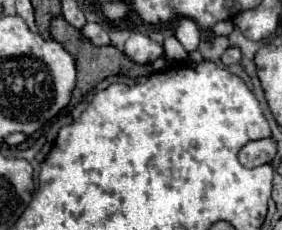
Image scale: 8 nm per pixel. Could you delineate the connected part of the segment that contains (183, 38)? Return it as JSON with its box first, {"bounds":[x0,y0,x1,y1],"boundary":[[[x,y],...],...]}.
{"bounds":[174,17,200,53],"boundary":[[[186,17],[178,19],[178,25],[176,25],[174,35],[176,35],[176,39],[182,43],[182,47],[188,53],[198,49],[198,43],[200,43],[200,27],[192,19],[186,19]]]}

